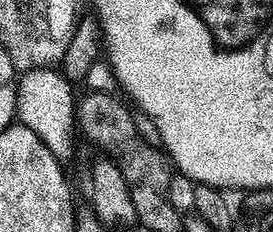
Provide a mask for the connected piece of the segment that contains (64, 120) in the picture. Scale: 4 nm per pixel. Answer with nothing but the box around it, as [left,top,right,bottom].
[16,68,77,159]

